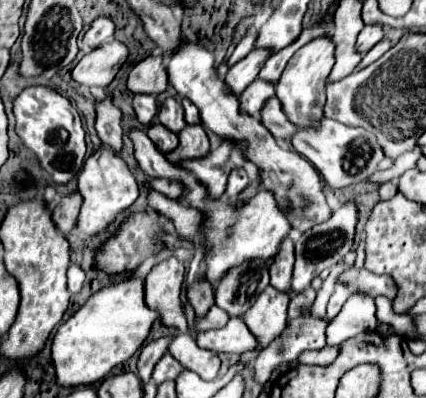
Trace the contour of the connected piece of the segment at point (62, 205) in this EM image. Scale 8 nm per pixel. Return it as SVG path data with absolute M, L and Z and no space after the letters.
M73 193L73 195L61 197L61 201L57 203L57 207L53 209L53 221L55 221L57 229L63 235L69 235L71 229L75 227L77 215L79 215L79 209L81 209L81 201L83 199L79 197L79 193Z

